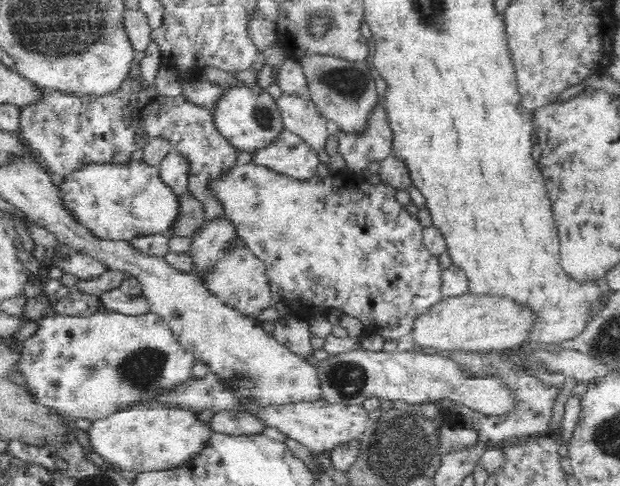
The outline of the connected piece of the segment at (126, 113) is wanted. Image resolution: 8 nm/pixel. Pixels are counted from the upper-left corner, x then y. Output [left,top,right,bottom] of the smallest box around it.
[20,75,239,221]

